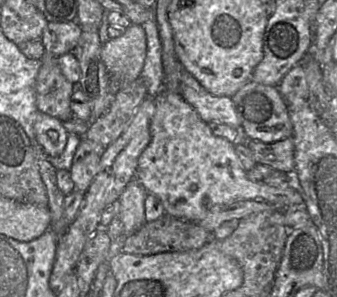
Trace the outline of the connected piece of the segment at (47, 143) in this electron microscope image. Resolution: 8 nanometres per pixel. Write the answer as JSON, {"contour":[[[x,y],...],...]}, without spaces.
{"contour":[[[37,111],[33,129],[37,143],[48,156],[56,157],[63,152],[68,132],[61,120]]]}

